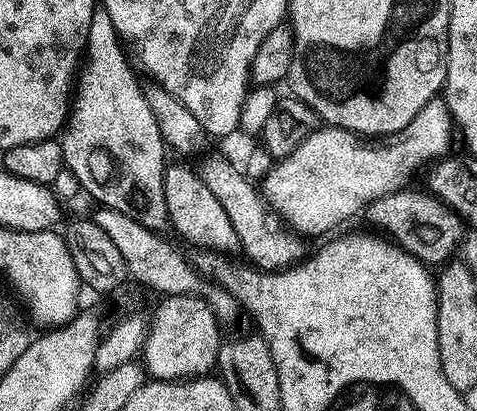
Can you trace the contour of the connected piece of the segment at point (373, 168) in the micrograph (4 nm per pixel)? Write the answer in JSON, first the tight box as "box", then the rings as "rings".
{"box":[260,99,456,239],"rings":[[[442,99],[429,101],[420,111],[420,115],[416,115],[416,119],[408,123],[408,127],[404,127],[401,133],[385,143],[367,143],[360,139],[359,134],[350,133],[346,129],[319,127],[312,135],[308,135],[308,139],[304,139],[304,143],[300,143],[300,147],[296,147],[296,151],[271,164],[265,177],[261,178],[260,193],[273,216],[289,226],[295,234],[306,239],[318,237],[321,233],[329,234],[334,231],[329,229],[344,224],[349,217],[354,217],[357,213],[359,216],[366,206],[376,199],[407,188],[413,182],[410,180],[413,179],[414,172],[421,165],[429,166],[451,152],[450,144],[453,143],[454,137],[456,141],[454,119]]]}

